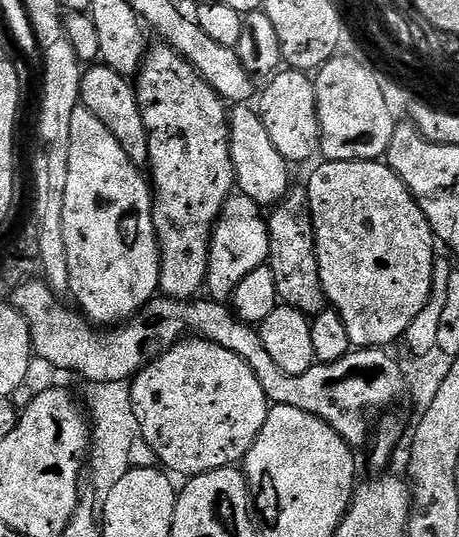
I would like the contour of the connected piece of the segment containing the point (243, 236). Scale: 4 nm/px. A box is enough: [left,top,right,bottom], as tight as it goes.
[205,193,269,304]

